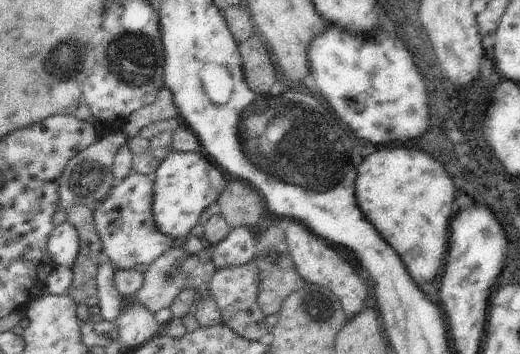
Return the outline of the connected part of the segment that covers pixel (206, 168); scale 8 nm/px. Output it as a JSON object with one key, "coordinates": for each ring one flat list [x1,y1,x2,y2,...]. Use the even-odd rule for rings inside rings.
{"coordinates":[[171,150,154,175,152,215,155,227,173,238,190,236,205,209,215,203,225,191,227,180,204,152,174,152]]}

